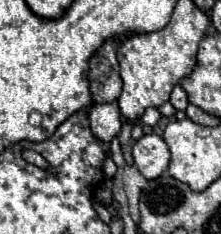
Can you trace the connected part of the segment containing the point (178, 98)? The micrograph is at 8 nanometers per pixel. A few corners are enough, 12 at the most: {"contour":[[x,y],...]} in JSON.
{"contour":[[180,84],[170,94],[176,110],[186,110],[188,96]]}

